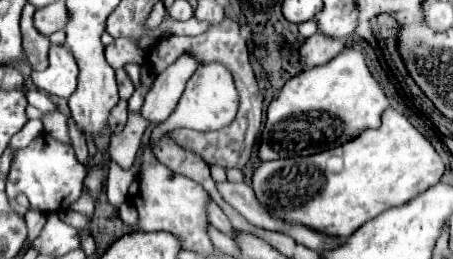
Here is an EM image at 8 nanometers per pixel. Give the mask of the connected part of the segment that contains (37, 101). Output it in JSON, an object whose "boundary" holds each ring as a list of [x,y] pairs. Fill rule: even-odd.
{"boundary":[[[30,90],[26,94],[26,98],[28,98],[28,104],[32,104],[34,108],[38,108],[42,114],[50,114],[50,112],[58,110],[58,106],[48,98],[48,94],[44,94],[40,90]]]}

